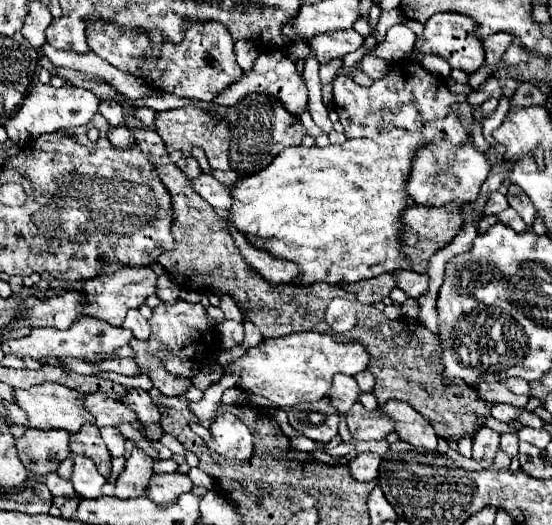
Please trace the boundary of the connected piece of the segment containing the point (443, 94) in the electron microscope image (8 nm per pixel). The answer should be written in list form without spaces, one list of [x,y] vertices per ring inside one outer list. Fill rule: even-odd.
[[[400,60],[392,64],[390,72],[378,80],[370,88],[364,88],[348,76],[338,76],[334,80],[334,104],[340,116],[340,124],[344,126],[346,138],[374,138],[380,130],[412,130],[418,132],[426,122],[440,120],[448,114],[448,106],[454,102],[466,102],[467,96],[454,94],[446,88],[446,84],[426,72],[414,60]]]

